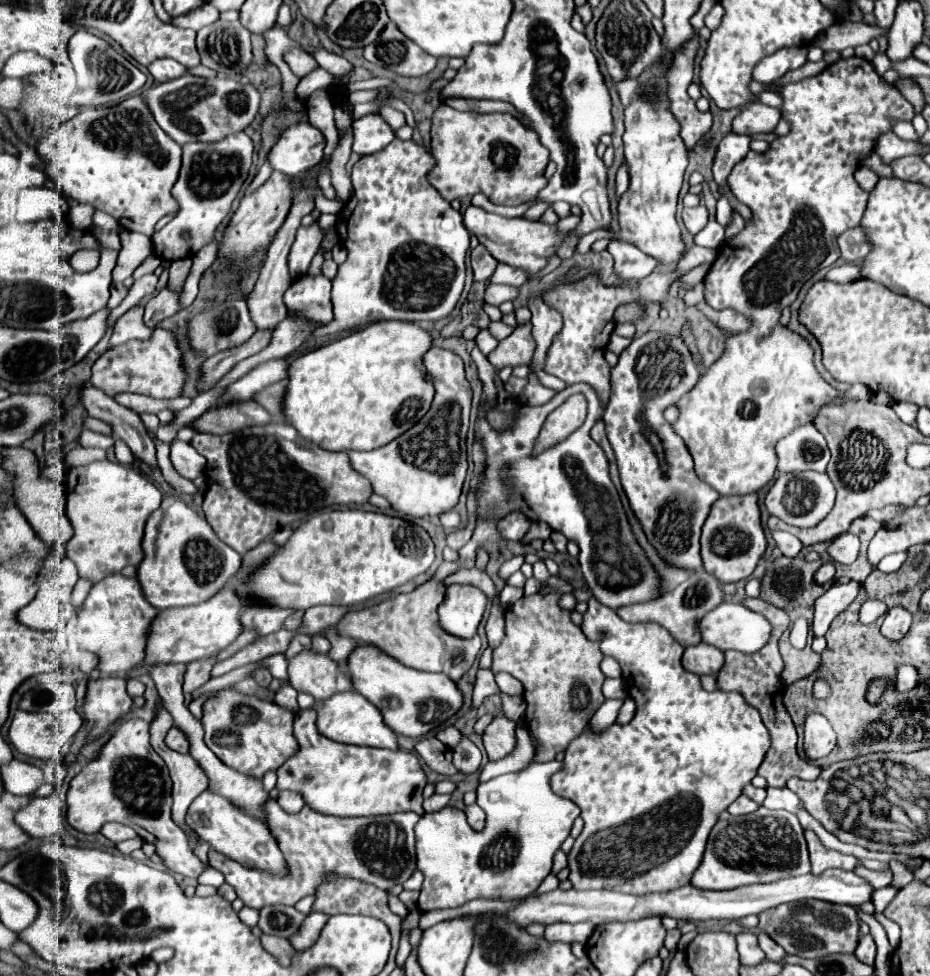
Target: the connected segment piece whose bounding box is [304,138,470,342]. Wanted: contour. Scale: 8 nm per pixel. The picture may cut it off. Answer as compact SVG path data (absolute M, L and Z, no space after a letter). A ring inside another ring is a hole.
M394 138L386 148L378 150L376 154L368 154L368 156L362 156L356 164L354 164L354 170L352 170L352 184L354 184L354 200L356 200L356 206L352 210L352 216L346 216L344 222L338 222L338 236L344 244L344 248L348 250L348 260L344 264L338 266L338 274L334 276L332 280L332 304L334 304L334 318L332 322L328 322L326 326L320 326L316 328L312 334L308 334L308 340L304 342L314 342L316 338L322 338L322 336L330 336L334 332L342 332L342 330L354 330L354 328L360 328L360 326L366 326L370 322L378 322L378 320L406 320L406 322L422 322L422 320L440 320L440 318L446 318L454 306L458 304L460 300L460 294L462 294L462 288L464 288L464 276L466 276L466 266L464 266L464 260L466 260L466 252L470 248L470 234L468 230L464 228L462 224L462 214L458 210L454 210L450 206L450 202L446 202L440 192L436 192L436 188L430 186L428 182L428 172L432 170L434 166L434 160L432 160L432 154L408 140L398 140ZM430 248L436 248L438 252L442 254L430 254Z

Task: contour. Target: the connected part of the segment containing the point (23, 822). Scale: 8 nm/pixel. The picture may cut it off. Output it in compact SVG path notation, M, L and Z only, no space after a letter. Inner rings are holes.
M58 788L54 794L46 798L32 798L24 808L20 808L14 816L16 824L32 838L50 838L50 836L66 836L66 824L62 818L66 790Z

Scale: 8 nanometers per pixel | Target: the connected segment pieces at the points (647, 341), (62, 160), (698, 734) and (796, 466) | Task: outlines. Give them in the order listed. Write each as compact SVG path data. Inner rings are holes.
M650 330L642 334L640 338L632 340L632 344L620 354L618 364L612 368L612 380L610 380L610 400L604 414L604 424L608 432L608 440L616 452L618 468L620 468L620 480L624 486L624 492L630 500L630 506L640 520L650 544L658 550L658 554L676 566L682 566L686 570L700 570L702 558L700 558L700 530L702 524L712 508L712 504L720 498L720 494L710 488L706 482L702 482L692 464L692 456L684 444L684 440L674 432L674 428L664 420L664 410L672 404L676 404L686 392L696 386L700 378L700 370L688 352L686 344L680 336L672 336L666 332Z
M130 96L112 108L88 108L80 112L40 138L36 142L36 152L46 164L46 174L58 182L66 196L114 216L124 230L152 236L156 222L168 214L174 216L180 208L170 190L178 180L182 148L162 132L140 96Z
M592 596L588 600L582 630L588 640L600 644L604 656L612 656L618 661L624 688L636 702L636 714L628 724L614 722L602 732L586 728L568 746L564 768L552 776L552 790L580 806L580 816L584 820L584 830L568 854L570 880L576 890L606 888L624 894L652 894L688 886L692 874L700 866L708 834L716 824L718 814L726 810L756 776L756 770L770 748L770 734L760 712L746 704L740 694L722 690L706 692L700 686L700 678L686 672L680 664L684 648L660 624L624 622L612 608L600 604ZM636 864L650 866L650 870L624 878L618 874L622 868L614 868Z
M800 426L786 438L776 444L778 470L796 472L796 470L816 470L824 472L830 460L830 452L824 436L812 426Z

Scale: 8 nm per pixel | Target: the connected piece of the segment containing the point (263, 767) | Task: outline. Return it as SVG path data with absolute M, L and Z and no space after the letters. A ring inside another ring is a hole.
M222 688L204 702L204 742L230 768L262 778L268 770L278 770L296 750L292 734L294 712L272 700L242 694L234 688Z

